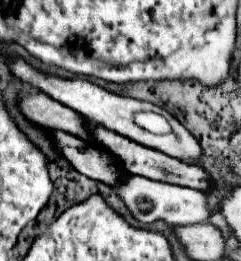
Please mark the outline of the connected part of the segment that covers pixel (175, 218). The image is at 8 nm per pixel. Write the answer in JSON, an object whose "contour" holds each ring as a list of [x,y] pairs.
{"contour":[[[129,176],[123,186],[115,188],[115,192],[129,206],[131,214],[143,224],[151,224],[155,220],[165,220],[175,226],[189,226],[189,224],[209,222],[211,214],[213,214],[213,208],[209,206],[209,200],[203,192],[185,188],[185,186],[173,186],[167,182],[155,182],[155,180],[149,180],[143,176]]]}

